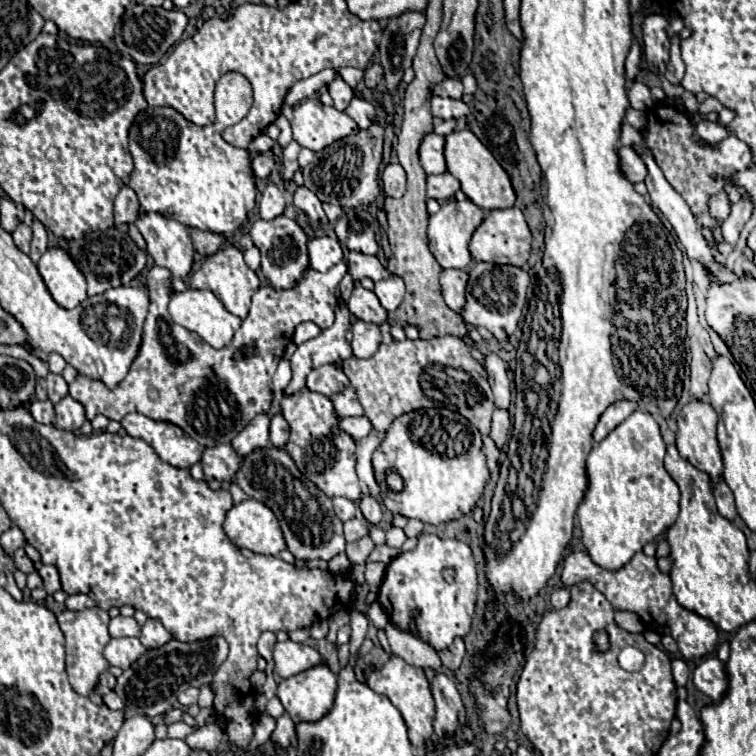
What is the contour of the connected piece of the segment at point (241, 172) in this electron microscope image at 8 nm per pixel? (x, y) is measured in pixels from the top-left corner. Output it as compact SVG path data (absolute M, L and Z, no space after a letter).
M148 107L140 111L130 127L130 153L134 157L134 171L130 187L138 193L140 211L156 211L172 217L188 227L210 231L218 235L232 235L256 205L256 183L250 169L250 155L246 149L228 145L214 125L200 127L186 121L170 107Z

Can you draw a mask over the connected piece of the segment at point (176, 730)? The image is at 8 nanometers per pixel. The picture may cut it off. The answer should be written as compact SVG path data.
M182 721L168 725L168 737L174 737L174 739L186 739L186 735L192 733L192 731L194 731L194 727L190 727L190 725L182 723Z

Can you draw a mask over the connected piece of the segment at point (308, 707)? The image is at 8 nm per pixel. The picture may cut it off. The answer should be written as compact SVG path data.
M320 663L278 683L278 699L294 721L316 721L328 713L336 693L336 675Z

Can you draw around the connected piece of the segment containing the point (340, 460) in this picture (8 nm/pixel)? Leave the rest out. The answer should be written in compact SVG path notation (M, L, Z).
M302 389L292 397L282 399L282 415L290 425L290 439L286 443L288 455L294 459L296 467L304 477L308 477L318 489L328 497L346 497L352 501L360 499L360 483L354 471L354 439L336 427L336 413L332 401L320 393Z

